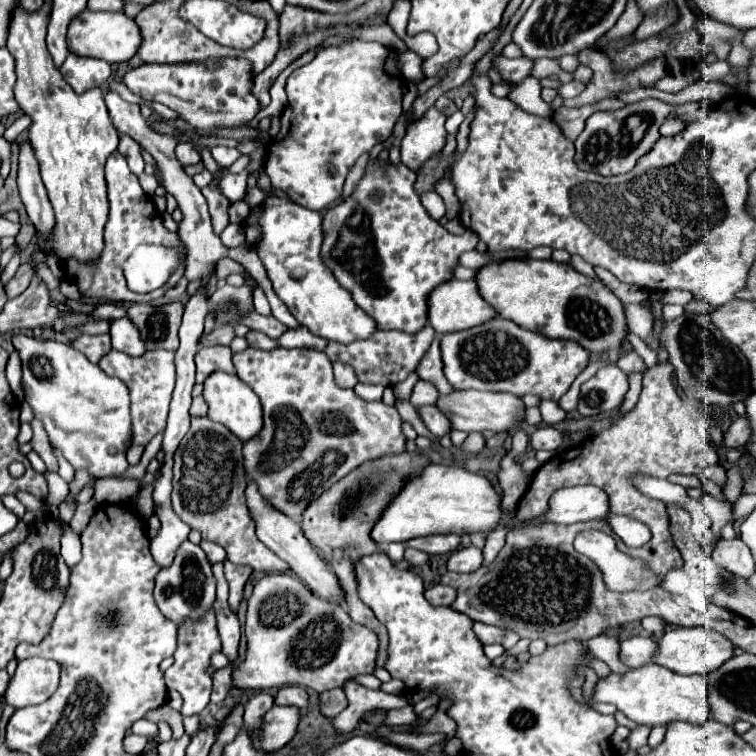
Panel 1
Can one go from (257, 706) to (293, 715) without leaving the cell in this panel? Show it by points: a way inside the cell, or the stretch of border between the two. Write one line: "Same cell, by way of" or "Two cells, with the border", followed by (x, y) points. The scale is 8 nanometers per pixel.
Two cells, with the border (246, 731), (257, 730), (257, 728), (259, 728), (260, 726), (261, 720), (263, 719), (263, 716), (275, 704)

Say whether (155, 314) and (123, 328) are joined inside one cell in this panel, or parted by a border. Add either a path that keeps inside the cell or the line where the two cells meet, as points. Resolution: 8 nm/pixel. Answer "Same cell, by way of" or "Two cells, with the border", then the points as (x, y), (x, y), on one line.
Two cells, with the border (127, 316), (140, 328), (141, 338), (144, 340), (145, 346), (147, 347), (147, 351)

